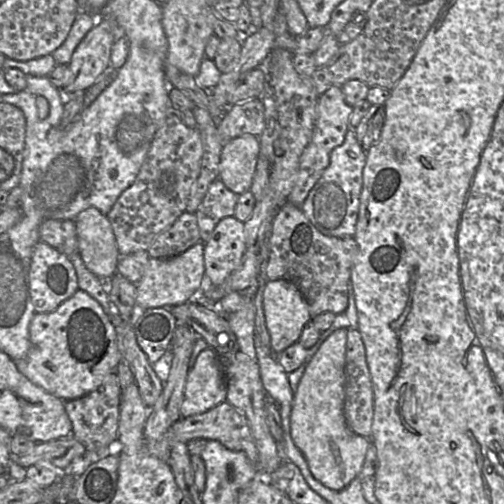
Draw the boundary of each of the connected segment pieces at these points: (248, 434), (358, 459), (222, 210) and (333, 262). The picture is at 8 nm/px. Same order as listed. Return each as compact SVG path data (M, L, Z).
M226 401L204 413L189 417L181 416L159 439L147 442L147 449L151 455L168 463L175 443L182 442L187 444L193 439L215 440L229 450L242 451L246 454L251 464L260 471L259 453L248 421L241 411Z
M348 330L333 332L314 354L293 395L290 415L291 438L304 455L312 475L324 486L337 491L358 476L372 441L354 433L345 418Z
M215 180L195 212L201 242L210 238L212 231L225 217L234 216L239 195L229 190L220 180Z
M286 202L272 221L268 245L266 280L283 279L293 283L307 303L311 318L324 312L340 314L346 309L356 256L354 237L324 235L304 215L301 207Z

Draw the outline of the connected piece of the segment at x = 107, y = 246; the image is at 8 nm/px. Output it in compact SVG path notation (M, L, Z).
M90 207L77 215L74 224L85 267L102 281L108 281L117 272L120 255L107 217Z

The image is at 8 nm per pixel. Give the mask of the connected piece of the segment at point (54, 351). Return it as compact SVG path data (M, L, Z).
M83 290L77 291L54 311L35 313L29 324L30 348L25 358L14 361L18 370L33 384L64 400L74 400L97 389L122 359L115 327L102 306Z

